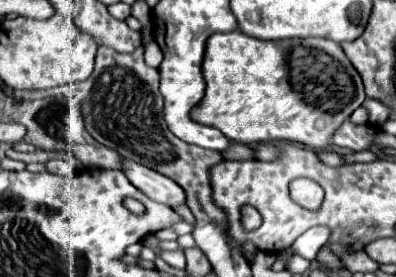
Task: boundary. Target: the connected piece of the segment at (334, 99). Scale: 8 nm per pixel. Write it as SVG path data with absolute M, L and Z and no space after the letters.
M241 31L215 33L207 39L203 57L205 95L191 109L197 123L209 125L231 137L235 143L255 145L263 141L297 141L319 151L331 143L335 129L363 103L363 83L339 43L329 39L281 39L261 41Z

